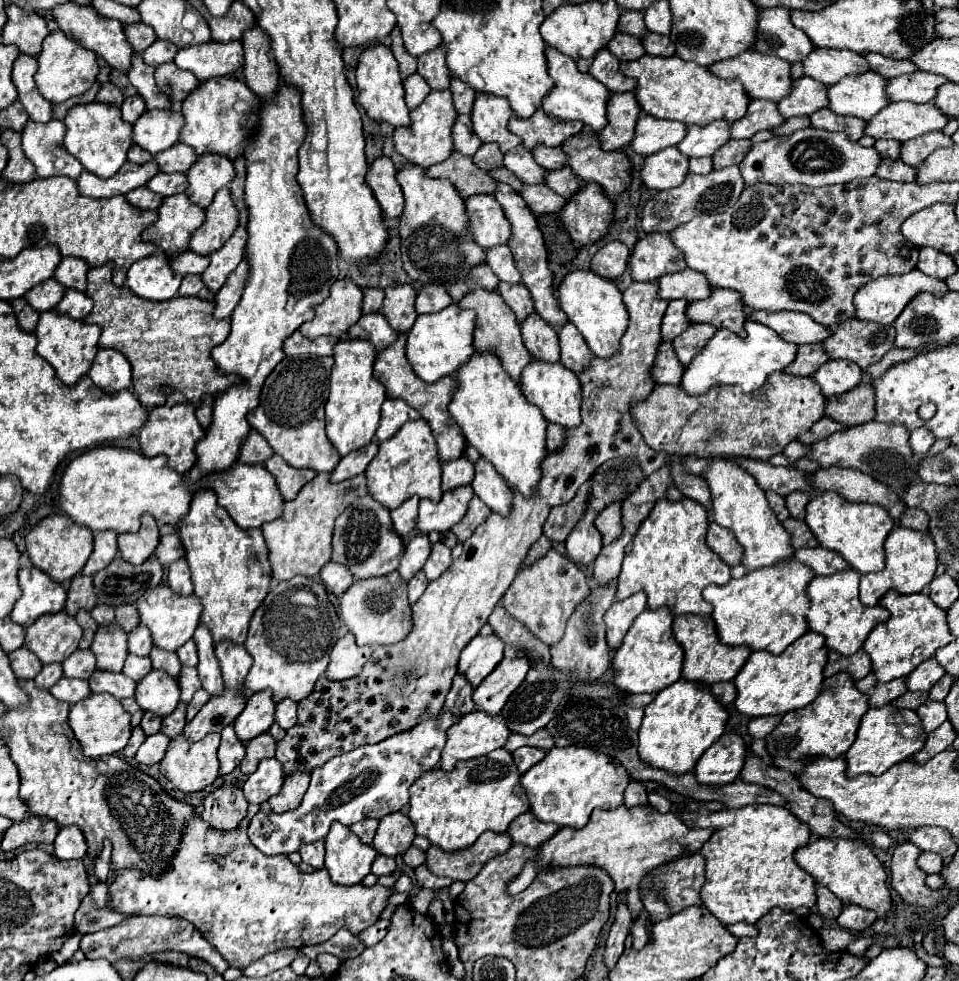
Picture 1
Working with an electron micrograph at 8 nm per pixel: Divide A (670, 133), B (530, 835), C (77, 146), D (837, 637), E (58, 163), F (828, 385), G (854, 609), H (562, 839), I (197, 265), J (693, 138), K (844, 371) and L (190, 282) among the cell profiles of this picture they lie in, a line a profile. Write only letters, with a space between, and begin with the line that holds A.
A
B
C
D G
E
F K
H
I
J
L

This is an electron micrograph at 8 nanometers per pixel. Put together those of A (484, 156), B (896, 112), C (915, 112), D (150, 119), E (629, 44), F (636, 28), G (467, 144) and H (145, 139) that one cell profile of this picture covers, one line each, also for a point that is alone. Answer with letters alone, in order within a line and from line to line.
A
B C
D H
E
F
G

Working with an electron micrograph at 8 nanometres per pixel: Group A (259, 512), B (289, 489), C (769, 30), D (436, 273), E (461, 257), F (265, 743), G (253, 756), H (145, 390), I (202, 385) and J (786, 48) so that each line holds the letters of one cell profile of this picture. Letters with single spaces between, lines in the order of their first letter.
A
B
C J
D E
F G
H I

